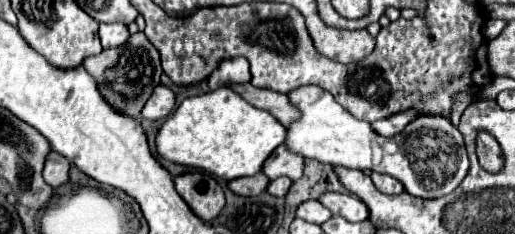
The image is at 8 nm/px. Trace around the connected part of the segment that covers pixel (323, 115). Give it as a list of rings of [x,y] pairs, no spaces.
[[[320,87],[294,89],[290,101],[302,111],[302,119],[288,129],[286,145],[308,159],[350,169],[370,169],[398,179],[404,189],[420,199],[438,199],[452,193],[468,173],[468,155],[462,133],[446,117],[416,117],[394,137],[378,135],[370,123],[352,117],[334,97]]]

